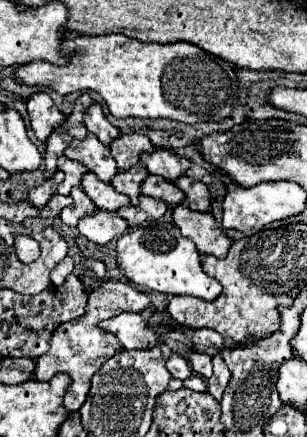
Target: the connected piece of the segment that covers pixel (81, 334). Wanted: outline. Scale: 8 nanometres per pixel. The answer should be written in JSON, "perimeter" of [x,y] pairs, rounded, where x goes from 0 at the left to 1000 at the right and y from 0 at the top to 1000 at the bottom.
{"perimeter":[[[287,719],[267,723],[261,732],[235,732],[228,741],[221,737],[195,741],[189,755],[169,764],[163,787],[169,787],[163,801],[117,824],[111,865],[117,870],[163,870],[182,851],[228,856],[235,879],[228,879],[228,888],[221,888],[221,897],[208,906],[208,929],[228,943],[254,943],[261,929],[274,924],[287,897],[293,897],[300,860],[319,851],[319,842],[326,842],[326,833],[339,833],[339,824],[365,819],[378,805],[397,801],[397,787],[384,783],[384,773],[371,764],[326,755],[319,751],[319,732],[293,728]]]}

